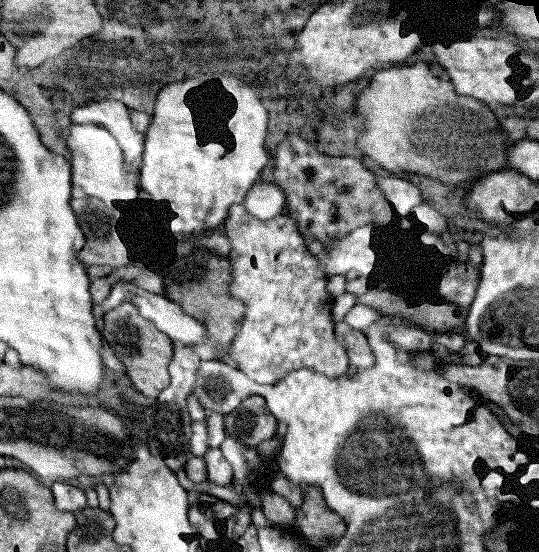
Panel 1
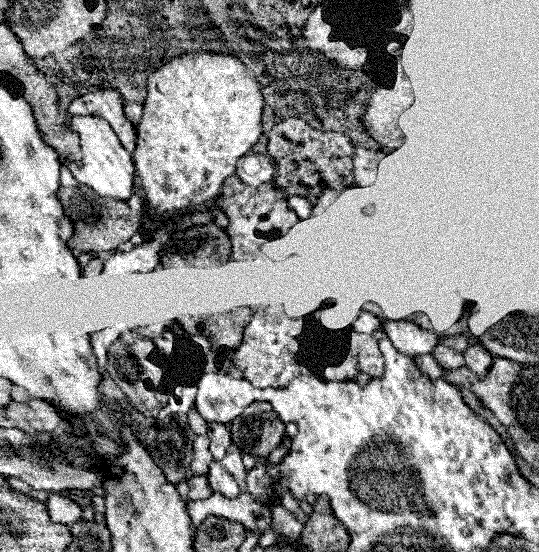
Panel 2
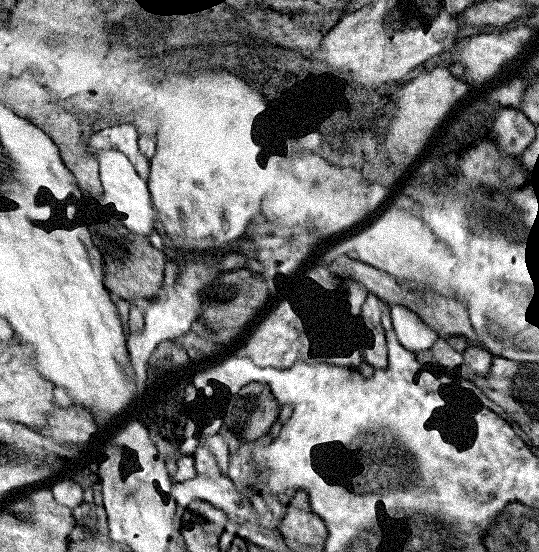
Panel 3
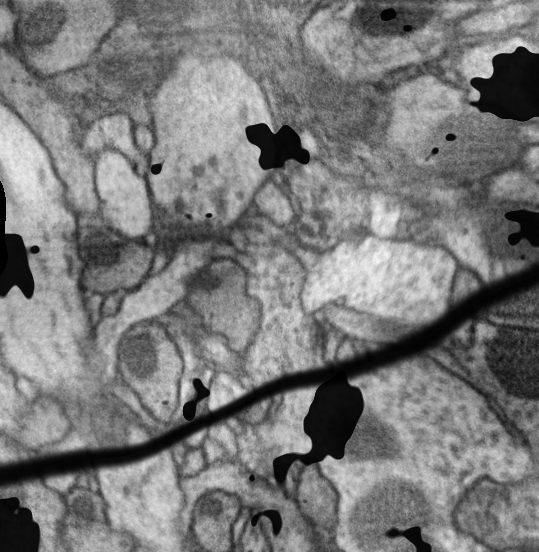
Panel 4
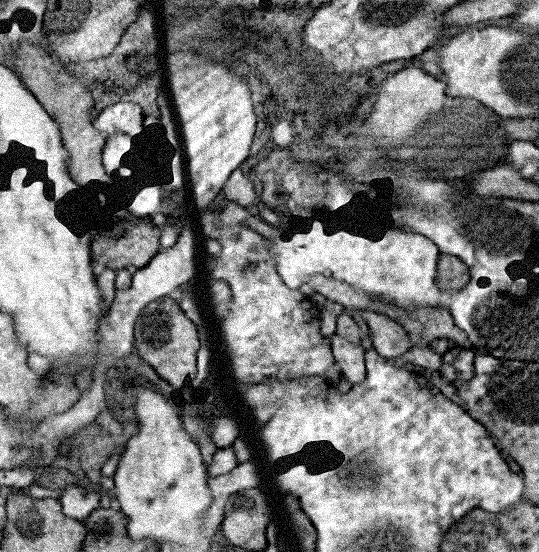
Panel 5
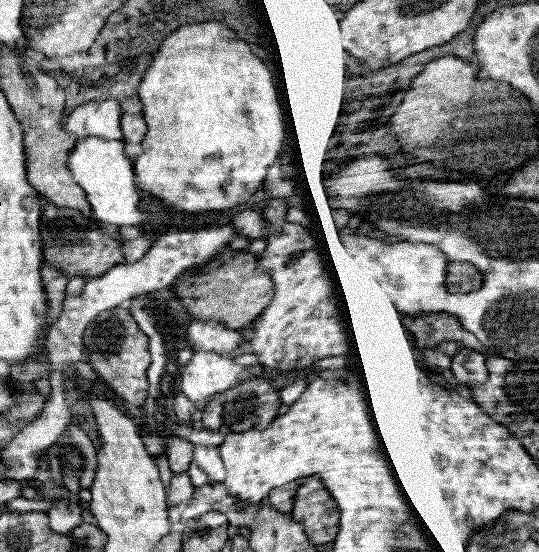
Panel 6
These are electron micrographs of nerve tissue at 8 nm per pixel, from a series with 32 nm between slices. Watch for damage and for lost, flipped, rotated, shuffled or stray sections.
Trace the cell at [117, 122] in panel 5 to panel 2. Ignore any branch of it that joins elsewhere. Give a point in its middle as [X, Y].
[108, 105]

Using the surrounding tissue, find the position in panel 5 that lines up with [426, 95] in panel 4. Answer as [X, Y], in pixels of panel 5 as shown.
[408, 88]

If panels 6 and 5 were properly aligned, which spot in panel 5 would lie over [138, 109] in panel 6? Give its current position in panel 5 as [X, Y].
[156, 115]

